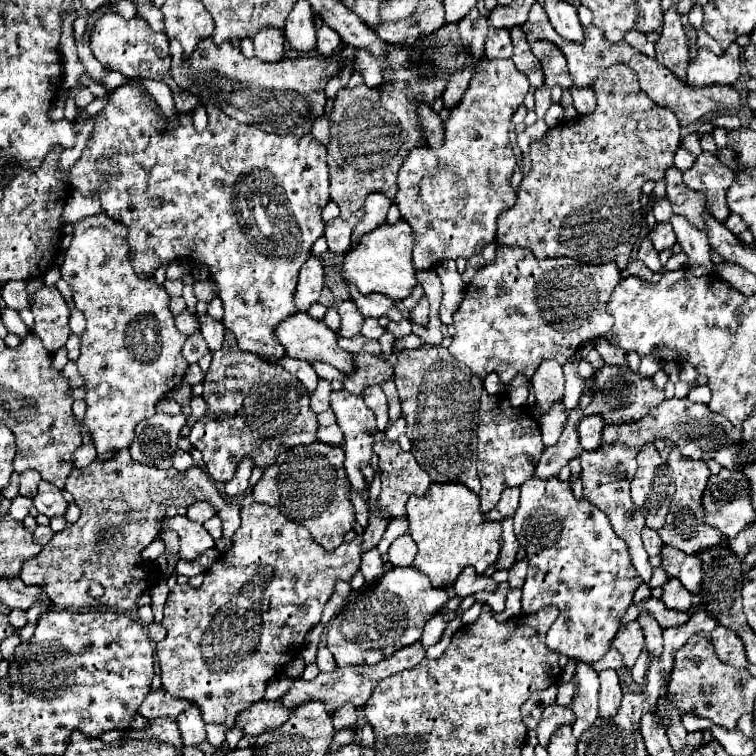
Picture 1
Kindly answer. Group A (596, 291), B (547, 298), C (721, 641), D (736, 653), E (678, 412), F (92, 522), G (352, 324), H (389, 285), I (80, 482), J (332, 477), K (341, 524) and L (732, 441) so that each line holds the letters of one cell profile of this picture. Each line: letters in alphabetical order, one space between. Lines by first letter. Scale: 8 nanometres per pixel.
A B
C D
E L
F I
G
H
J K

